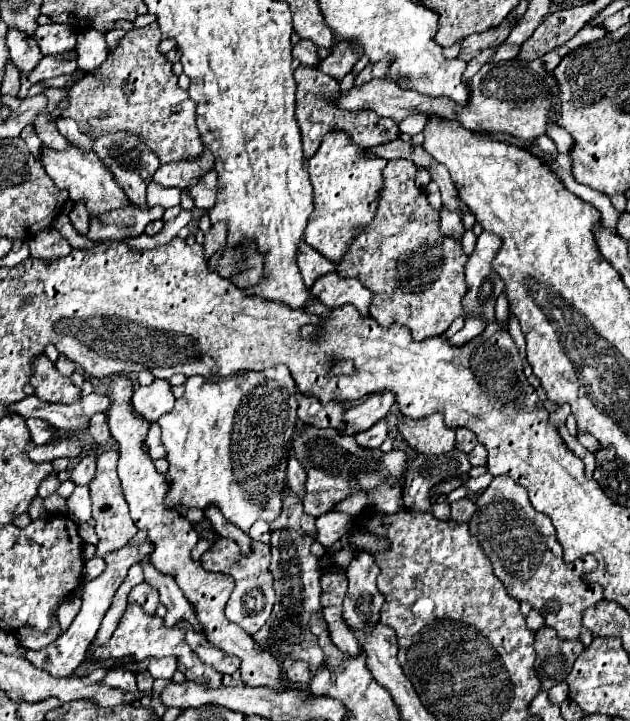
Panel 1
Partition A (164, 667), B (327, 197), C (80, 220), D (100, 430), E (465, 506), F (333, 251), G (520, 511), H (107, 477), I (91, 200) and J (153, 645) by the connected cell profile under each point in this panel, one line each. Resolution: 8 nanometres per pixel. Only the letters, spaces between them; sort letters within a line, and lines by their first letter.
A
B F
C
D
E
G
H
I
J

